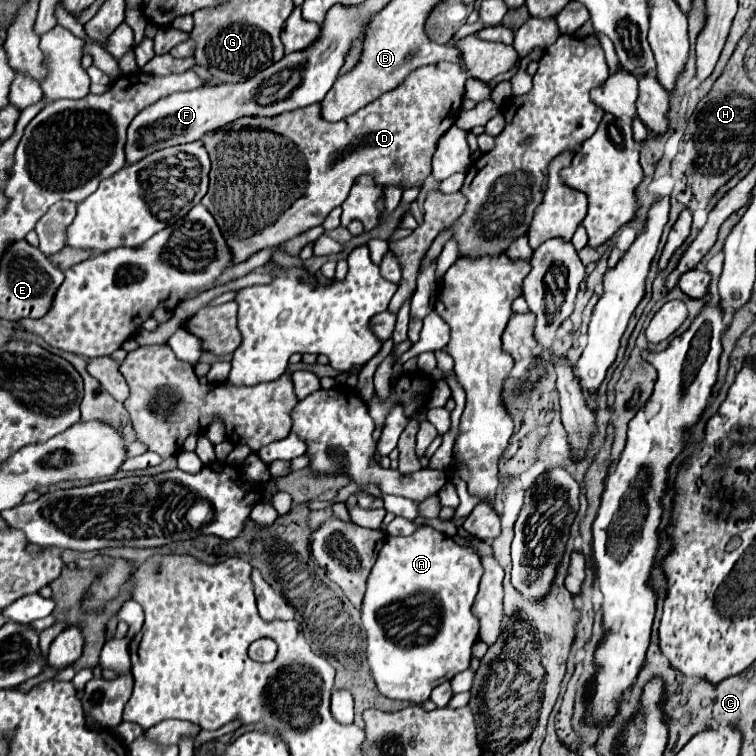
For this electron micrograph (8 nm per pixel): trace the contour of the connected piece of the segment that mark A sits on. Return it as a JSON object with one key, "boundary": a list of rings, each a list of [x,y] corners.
{"boundary":[[[420,526],[410,536],[396,536],[384,542],[368,576],[368,590],[362,602],[362,624],[368,634],[366,660],[378,690],[386,698],[414,704],[426,702],[436,686],[470,668],[472,646],[478,640],[478,618],[472,614],[472,604],[482,572],[480,556],[472,548],[458,546],[450,536],[430,526]]]}

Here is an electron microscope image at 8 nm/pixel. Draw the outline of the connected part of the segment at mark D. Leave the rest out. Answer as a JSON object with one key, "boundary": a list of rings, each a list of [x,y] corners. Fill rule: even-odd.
{"boundary":[[[478,36],[458,40],[452,38],[448,40],[448,46],[460,50],[462,64],[440,62],[414,70],[408,82],[404,82],[400,88],[394,88],[340,122],[326,122],[320,116],[320,104],[312,104],[274,118],[240,118],[202,138],[212,160],[210,190],[202,198],[202,204],[220,226],[220,232],[232,250],[232,264],[240,264],[262,248],[278,246],[308,228],[320,226],[324,218],[348,198],[348,192],[360,174],[374,174],[376,182],[382,186],[400,184],[404,188],[412,188],[424,182],[432,170],[430,162],[432,154],[436,152],[438,138],[458,120],[458,110],[462,108],[464,100],[464,82],[468,78],[490,82],[498,74],[508,72],[518,58],[512,46],[502,42],[486,42]],[[396,166],[402,166],[402,172],[394,172]]]}

